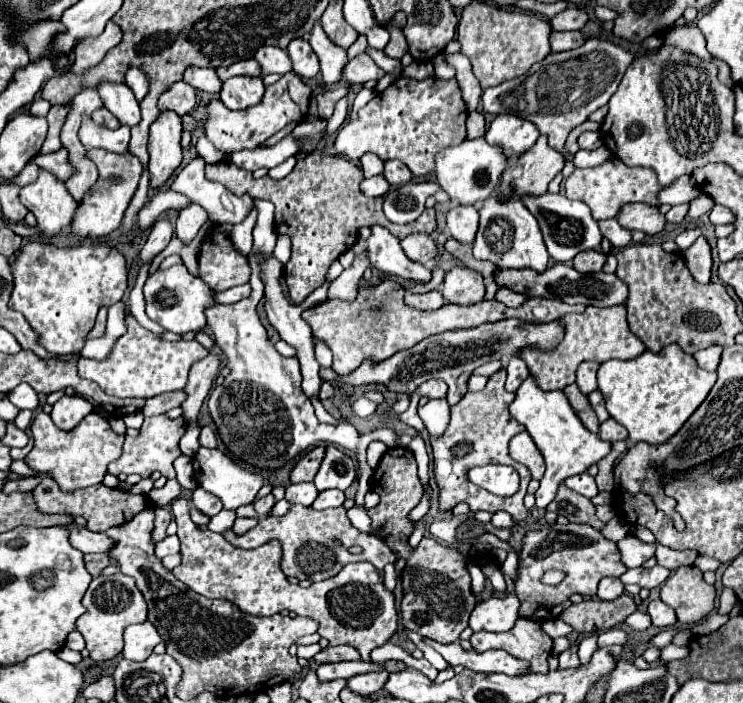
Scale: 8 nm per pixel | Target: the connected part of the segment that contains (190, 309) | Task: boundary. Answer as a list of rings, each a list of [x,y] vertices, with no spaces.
[[[172,266],[168,270],[150,274],[144,284],[144,298],[146,298],[146,316],[174,334],[198,332],[206,328],[204,310],[206,306],[214,304],[212,290],[206,286],[204,280],[194,278],[186,270],[186,266]]]

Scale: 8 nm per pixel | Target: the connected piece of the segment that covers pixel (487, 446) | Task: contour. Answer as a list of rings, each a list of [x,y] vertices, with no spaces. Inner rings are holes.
[[[502,368],[494,376],[490,376],[484,390],[466,392],[464,398],[456,406],[450,408],[452,420],[450,420],[446,432],[438,438],[430,438],[432,452],[434,452],[434,476],[436,476],[436,484],[438,484],[440,512],[448,512],[456,504],[466,502],[472,512],[486,510],[486,512],[494,514],[498,510],[504,510],[512,516],[514,522],[520,522],[528,516],[528,510],[524,506],[524,496],[526,496],[526,486],[532,480],[532,476],[524,464],[518,464],[508,454],[510,438],[516,436],[518,432],[522,432],[524,426],[520,422],[512,420],[512,416],[508,412],[508,406],[514,400],[514,394],[506,392],[504,380],[506,380],[506,370]],[[484,464],[512,464],[520,474],[520,490],[510,498],[500,498],[500,496],[488,494],[488,490],[472,484],[468,480],[468,470],[474,466],[484,466]]]

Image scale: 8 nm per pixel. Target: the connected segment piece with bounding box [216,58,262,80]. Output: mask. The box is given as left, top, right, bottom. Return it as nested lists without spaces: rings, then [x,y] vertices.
[[[254,58],[234,62],[232,66],[218,68],[216,72],[218,72],[218,76],[220,76],[222,80],[228,80],[228,78],[232,78],[232,76],[262,76],[262,68],[260,68],[258,62],[254,62]]]

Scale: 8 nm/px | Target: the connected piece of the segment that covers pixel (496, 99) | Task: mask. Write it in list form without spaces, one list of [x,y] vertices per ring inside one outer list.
[[[590,38],[580,48],[548,54],[524,76],[506,80],[494,88],[486,88],[482,94],[482,110],[488,114],[510,112],[534,122],[540,134],[548,136],[548,144],[566,160],[572,160],[572,154],[564,146],[570,130],[582,124],[588,114],[608,104],[632,60],[634,52],[624,50],[608,40]]]

